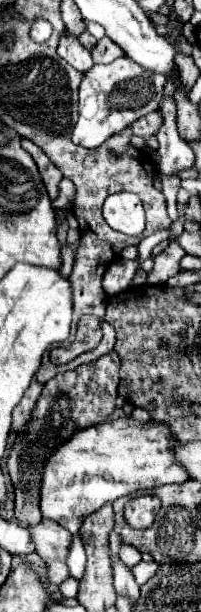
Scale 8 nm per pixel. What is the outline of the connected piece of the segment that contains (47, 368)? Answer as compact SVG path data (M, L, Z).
M48 353L42 357L42 365L40 365L40 369L38 369L38 373L36 373L36 379L44 385L46 381L50 381L54 377L54 365L52 365L52 361L50 361L50 357L48 357Z

